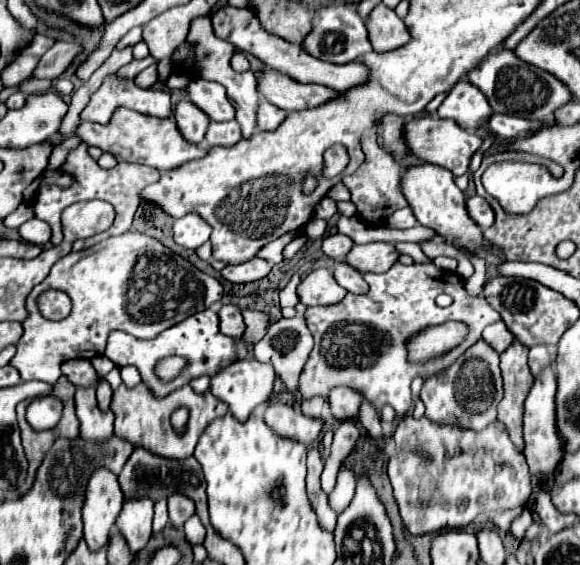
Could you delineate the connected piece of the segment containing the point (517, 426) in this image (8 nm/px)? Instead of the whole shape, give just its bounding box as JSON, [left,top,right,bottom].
[497,341,533,451]

